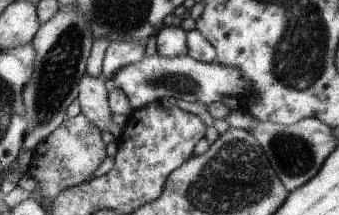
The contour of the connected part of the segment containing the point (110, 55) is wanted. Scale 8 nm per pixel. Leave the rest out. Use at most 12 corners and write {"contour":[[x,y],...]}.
{"contour":[[109,42],[101,77],[107,81],[122,67],[141,60],[145,46]]}

